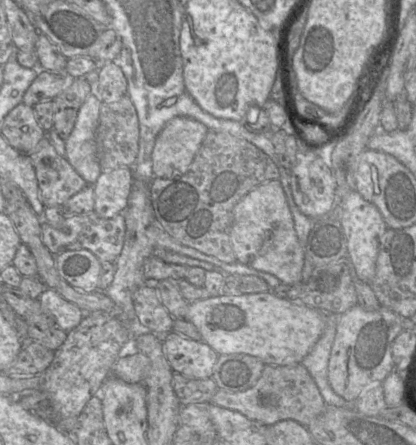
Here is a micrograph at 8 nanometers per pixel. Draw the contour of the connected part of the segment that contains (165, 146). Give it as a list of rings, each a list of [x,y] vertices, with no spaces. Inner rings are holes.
[[[184,116],[170,120],[158,134],[152,152],[152,171],[157,178],[185,174],[198,152],[208,128]]]

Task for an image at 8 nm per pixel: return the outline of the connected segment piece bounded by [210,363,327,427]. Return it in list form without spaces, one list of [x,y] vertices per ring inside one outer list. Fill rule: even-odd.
[[[301,363],[265,365],[261,377],[253,387],[240,392],[218,389],[210,403],[239,411],[247,418],[266,426],[292,419],[307,427],[327,406],[313,377]]]

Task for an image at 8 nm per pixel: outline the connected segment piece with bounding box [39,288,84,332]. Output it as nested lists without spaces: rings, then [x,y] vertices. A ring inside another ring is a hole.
[[[46,288],[42,292],[39,301],[43,310],[52,317],[55,325],[63,331],[72,330],[84,317],[84,311],[51,288]]]

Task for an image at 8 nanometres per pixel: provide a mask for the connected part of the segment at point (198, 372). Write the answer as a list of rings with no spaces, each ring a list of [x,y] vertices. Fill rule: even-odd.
[[[176,332],[163,337],[167,360],[175,373],[189,379],[211,378],[219,354],[205,341],[195,341]]]

